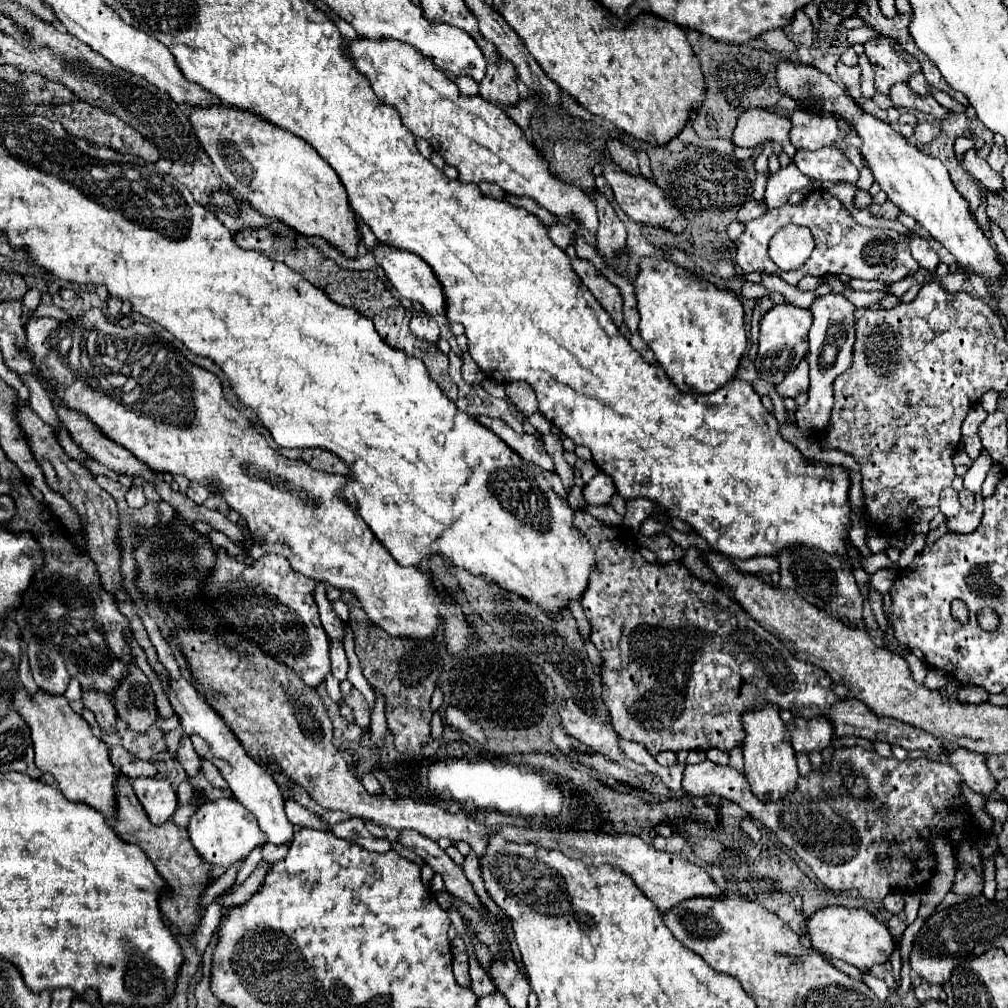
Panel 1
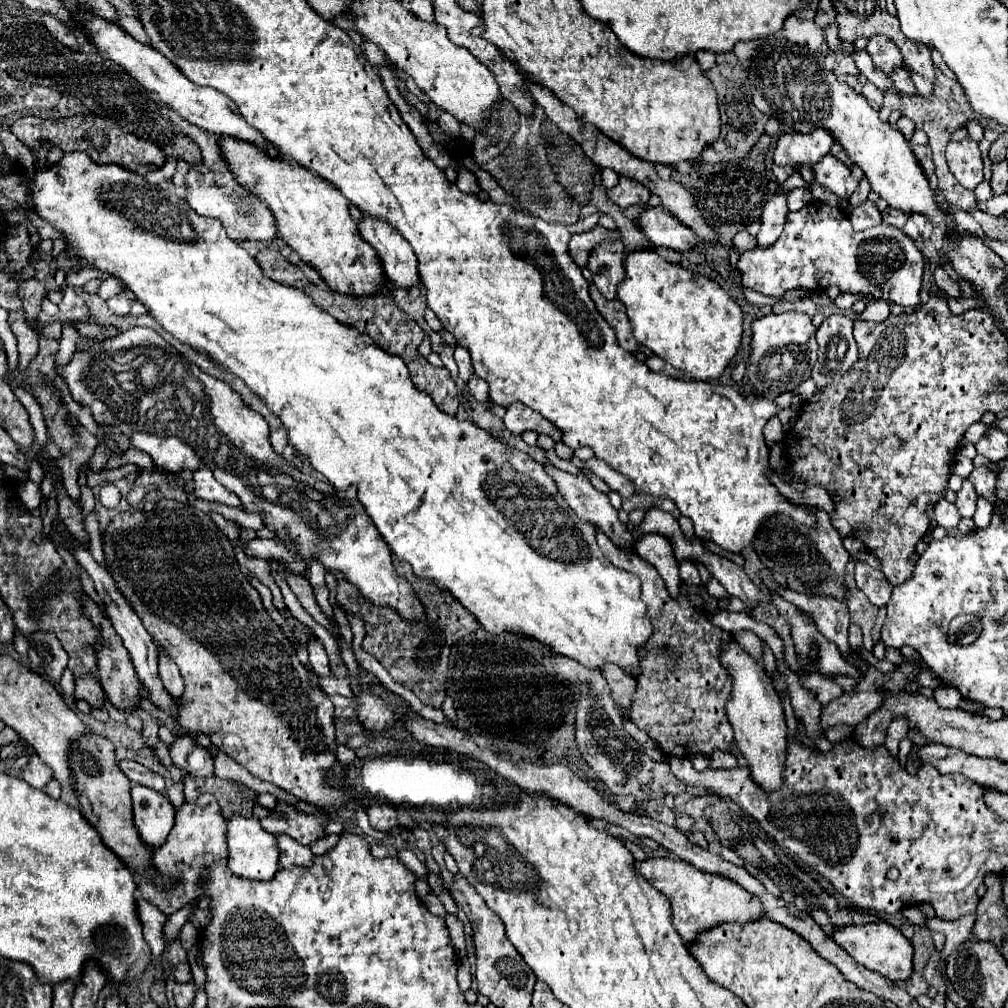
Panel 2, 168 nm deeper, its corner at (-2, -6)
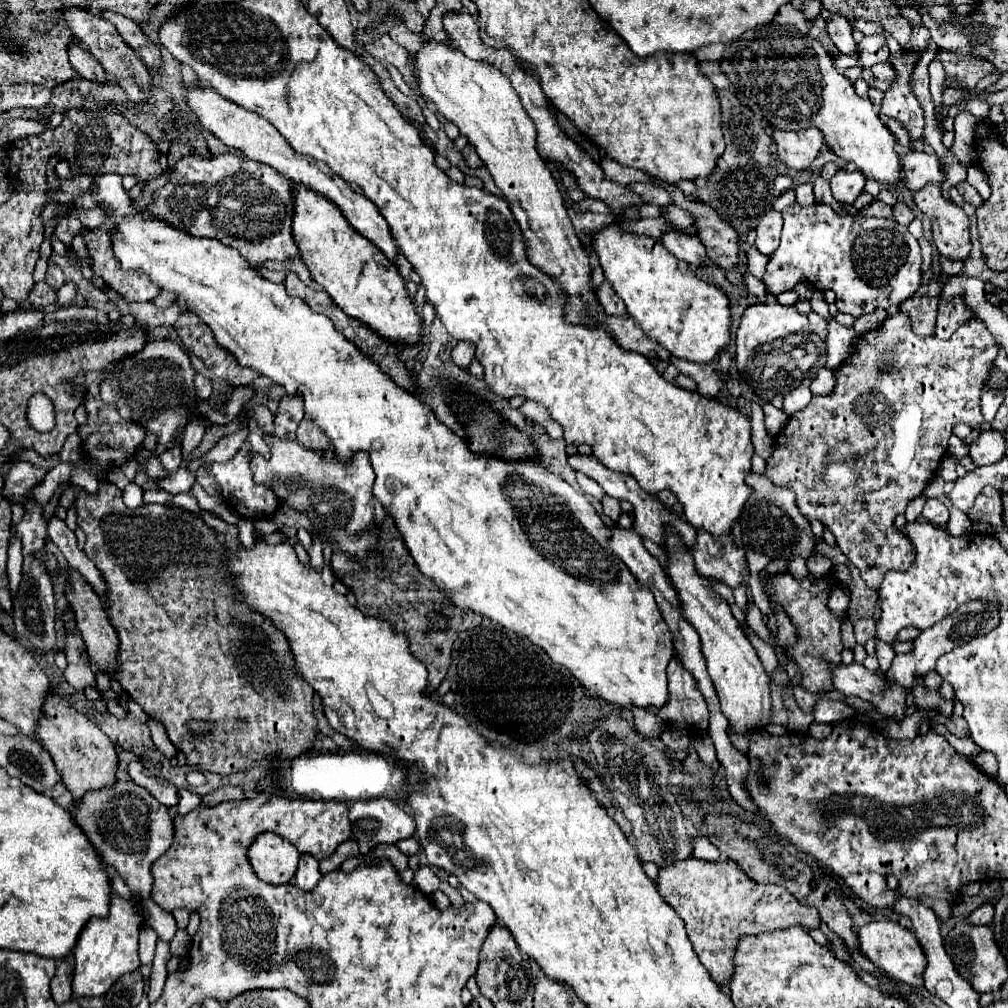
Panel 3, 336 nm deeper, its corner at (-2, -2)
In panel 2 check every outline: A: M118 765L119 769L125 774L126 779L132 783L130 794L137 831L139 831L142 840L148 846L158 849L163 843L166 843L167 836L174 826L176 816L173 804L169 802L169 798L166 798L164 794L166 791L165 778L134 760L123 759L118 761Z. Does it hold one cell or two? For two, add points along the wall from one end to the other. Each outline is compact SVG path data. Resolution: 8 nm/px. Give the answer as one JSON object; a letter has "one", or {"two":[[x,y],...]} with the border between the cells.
{"A":{"two":[[132,785],[139,783],[163,793]]}}

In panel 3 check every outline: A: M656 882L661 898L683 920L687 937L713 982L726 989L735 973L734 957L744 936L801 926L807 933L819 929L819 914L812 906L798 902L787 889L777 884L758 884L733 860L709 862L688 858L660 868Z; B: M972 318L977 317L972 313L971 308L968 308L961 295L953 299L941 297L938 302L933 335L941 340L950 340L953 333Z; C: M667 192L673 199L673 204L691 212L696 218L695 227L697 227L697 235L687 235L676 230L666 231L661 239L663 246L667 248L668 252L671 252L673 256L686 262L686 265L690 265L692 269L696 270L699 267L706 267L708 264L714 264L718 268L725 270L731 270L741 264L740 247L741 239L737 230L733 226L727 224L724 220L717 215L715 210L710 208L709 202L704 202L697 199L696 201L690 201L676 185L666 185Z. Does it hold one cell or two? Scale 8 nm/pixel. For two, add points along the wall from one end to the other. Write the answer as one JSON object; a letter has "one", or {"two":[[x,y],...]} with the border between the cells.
{"A":"one","B":"one","C":{"two":[[696,235],[705,249],[709,262]]}}

